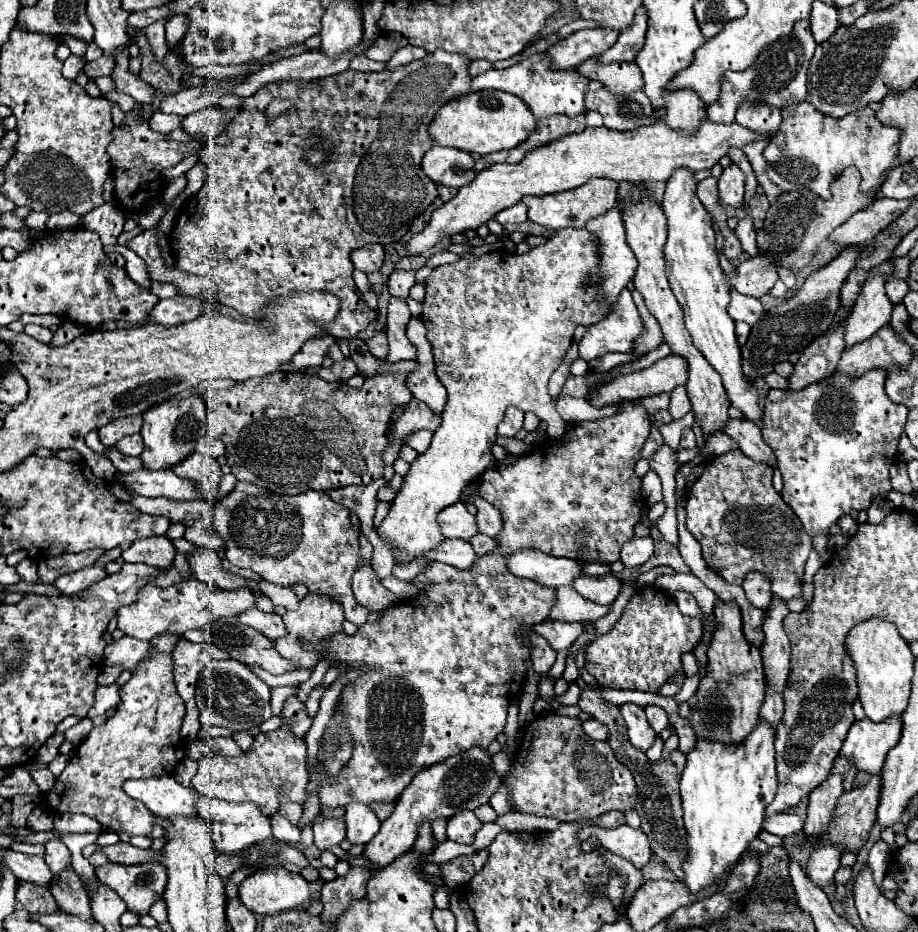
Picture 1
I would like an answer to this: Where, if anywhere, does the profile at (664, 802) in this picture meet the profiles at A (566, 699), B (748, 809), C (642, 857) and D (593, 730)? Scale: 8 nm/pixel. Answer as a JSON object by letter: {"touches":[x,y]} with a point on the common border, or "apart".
{"A":{"touches":[579,697]},"B":{"touches":[682,819]},"C":{"touches":[646,837]},"D":{"touches":[605,724]}}

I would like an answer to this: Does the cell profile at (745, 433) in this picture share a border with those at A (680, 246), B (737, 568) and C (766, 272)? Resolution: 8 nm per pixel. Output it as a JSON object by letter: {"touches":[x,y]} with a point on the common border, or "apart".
{"A":{"touches":[752,423]},"B":{"touches":[754,459]},"C":"apart"}

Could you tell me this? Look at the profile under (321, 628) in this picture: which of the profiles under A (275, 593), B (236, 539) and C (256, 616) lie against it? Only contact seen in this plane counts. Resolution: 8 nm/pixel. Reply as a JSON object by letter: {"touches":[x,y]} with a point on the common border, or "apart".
{"A":{"touches":[295,608]},"B":{"touches":[330,600]},"C":{"touches":[284,627]}}

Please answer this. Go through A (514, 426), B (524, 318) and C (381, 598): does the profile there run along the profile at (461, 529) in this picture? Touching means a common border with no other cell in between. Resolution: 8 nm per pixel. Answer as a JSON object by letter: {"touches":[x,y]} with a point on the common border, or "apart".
{"A":"apart","B":{"touches":[438,520]},"C":"apart"}

